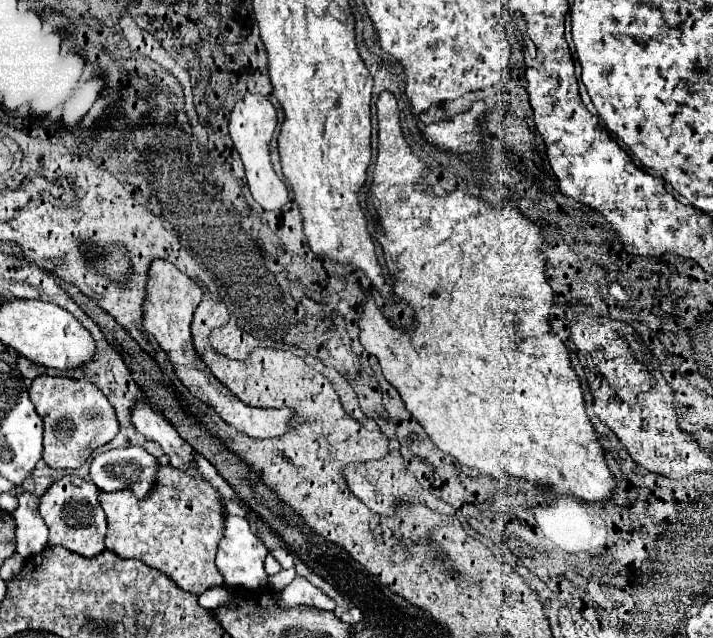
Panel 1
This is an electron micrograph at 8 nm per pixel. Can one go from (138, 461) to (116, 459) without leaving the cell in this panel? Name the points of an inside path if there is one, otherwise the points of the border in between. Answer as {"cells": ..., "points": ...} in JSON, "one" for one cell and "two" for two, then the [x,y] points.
{"cells":"one","points":[[132,453]]}

